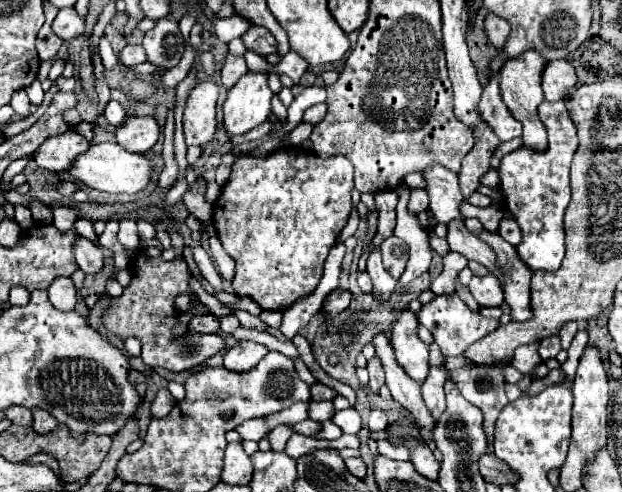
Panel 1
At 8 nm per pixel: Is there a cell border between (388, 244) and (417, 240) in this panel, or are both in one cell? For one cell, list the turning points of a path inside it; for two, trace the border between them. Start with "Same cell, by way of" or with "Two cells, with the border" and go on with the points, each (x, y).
Two cells, with the border (393, 235), (401, 238), (402, 242), (409, 246), (407, 266), (405, 267), (405, 272), (398, 280)

